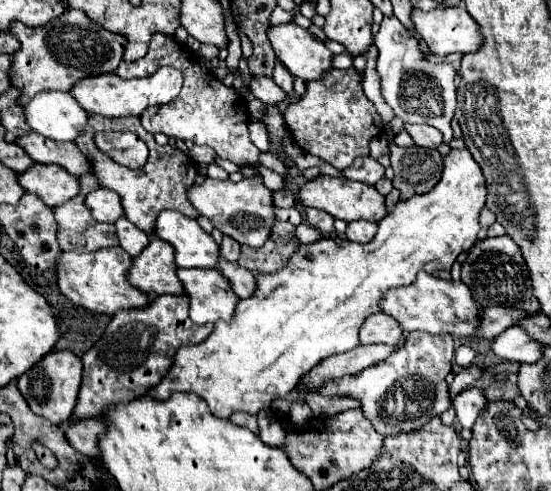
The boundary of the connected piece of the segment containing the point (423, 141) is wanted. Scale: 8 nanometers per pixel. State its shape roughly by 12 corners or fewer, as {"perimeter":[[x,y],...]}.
{"perimeter":[[405,125],[413,141],[427,149],[443,143],[431,125]]}

